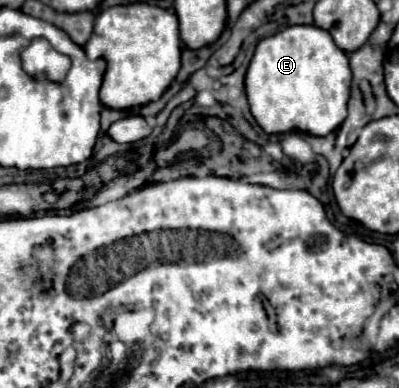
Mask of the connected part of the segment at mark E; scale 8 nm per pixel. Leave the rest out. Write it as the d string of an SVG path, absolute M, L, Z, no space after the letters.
M291 25L257 43L255 55L247 69L245 89L247 89L251 113L255 121L263 127L263 131L285 133L299 129L299 131L307 131L309 135L323 137L335 131L347 117L347 101L351 89L349 59L339 47L335 47L329 31L323 31L321 27L315 25Z

